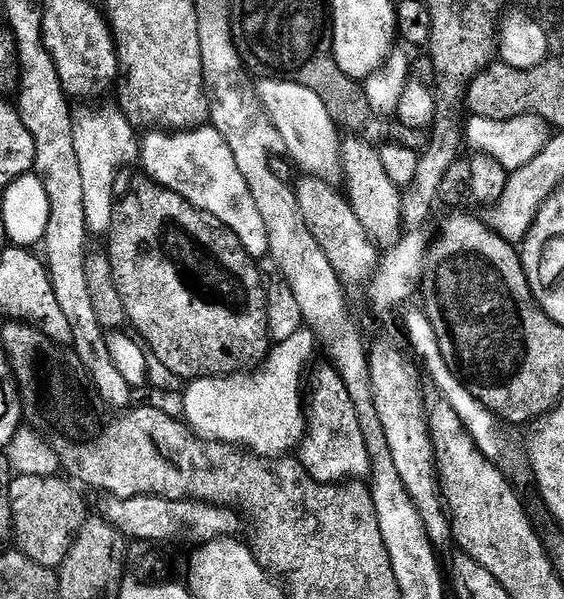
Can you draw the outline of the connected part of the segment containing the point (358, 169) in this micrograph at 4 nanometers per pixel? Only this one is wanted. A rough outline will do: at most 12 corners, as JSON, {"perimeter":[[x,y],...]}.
{"perimeter":[[340,143],[349,204],[376,243],[402,236],[402,191],[380,149]]}

